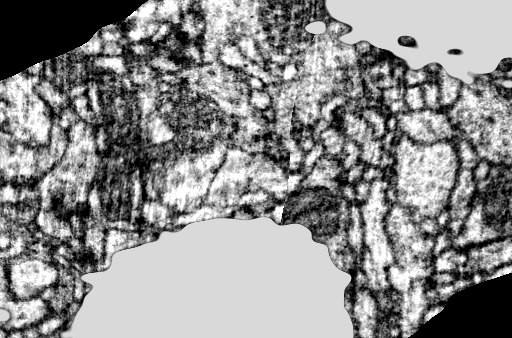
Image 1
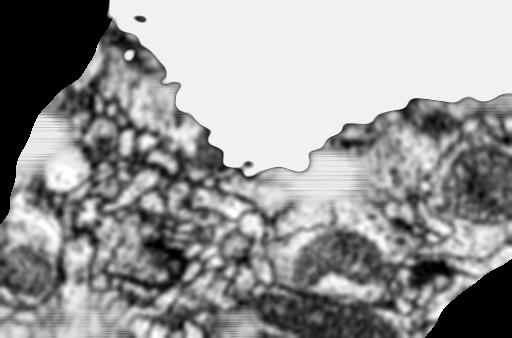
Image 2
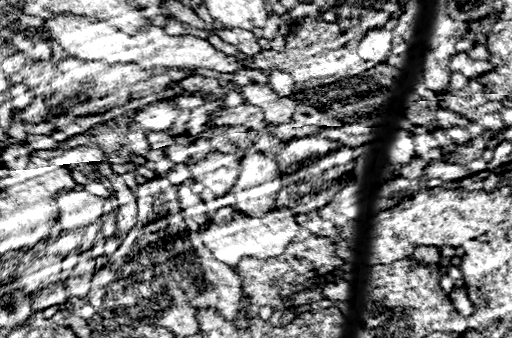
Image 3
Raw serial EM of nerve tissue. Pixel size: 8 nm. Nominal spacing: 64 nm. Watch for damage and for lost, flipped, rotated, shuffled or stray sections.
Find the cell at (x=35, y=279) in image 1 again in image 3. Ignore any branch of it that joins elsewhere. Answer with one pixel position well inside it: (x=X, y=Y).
(x=77, y=209)

